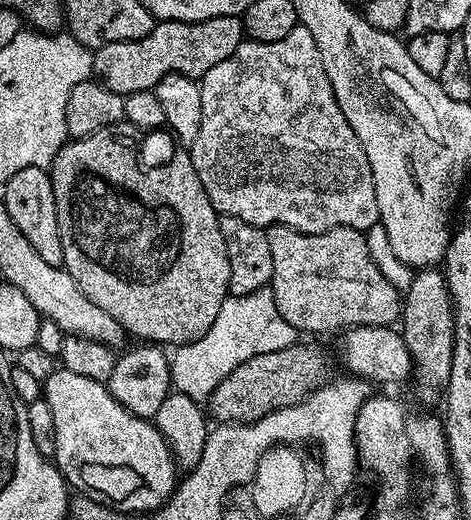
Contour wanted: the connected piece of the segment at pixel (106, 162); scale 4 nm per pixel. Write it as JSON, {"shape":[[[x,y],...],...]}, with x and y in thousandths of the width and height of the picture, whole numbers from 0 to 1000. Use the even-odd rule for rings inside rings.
{"shape":[[[274,238],[231,242],[212,254],[195,254],[176,265],[149,265],[138,271],[125,296],[108,313],[102,333],[110,346],[110,369],[119,377],[119,423],[127,438],[127,469],[136,477],[132,512],[161,538],[170,562],[204,585],[204,592],[221,592],[238,615],[246,615],[268,633],[270,644],[285,642],[310,662],[342,662],[352,669],[397,665],[403,658],[425,654],[450,631],[459,606],[467,600],[467,585],[488,565],[488,510],[484,508],[484,477],[476,469],[476,454],[467,448],[467,413],[450,392],[433,354],[425,354],[425,338],[416,338],[416,323],[403,306],[403,290],[389,275],[350,248],[306,252],[291,250]]]}

